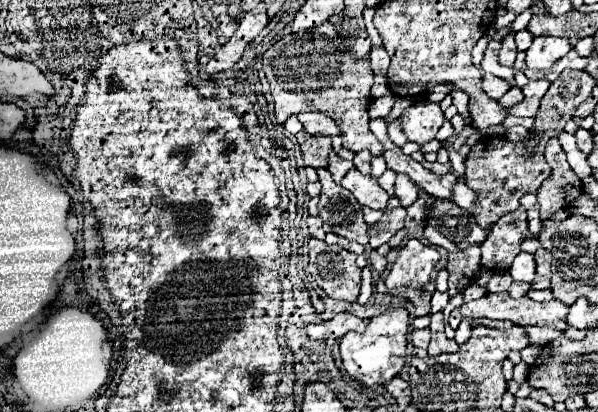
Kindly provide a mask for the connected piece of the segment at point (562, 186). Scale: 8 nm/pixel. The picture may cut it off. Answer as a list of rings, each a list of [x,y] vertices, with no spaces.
[[[558,138],[548,140],[544,156],[546,162],[552,166],[552,174],[536,192],[542,220],[550,218],[550,214],[554,214],[556,210],[570,206],[582,194],[582,182],[572,172],[566,160],[566,152],[562,150]]]

